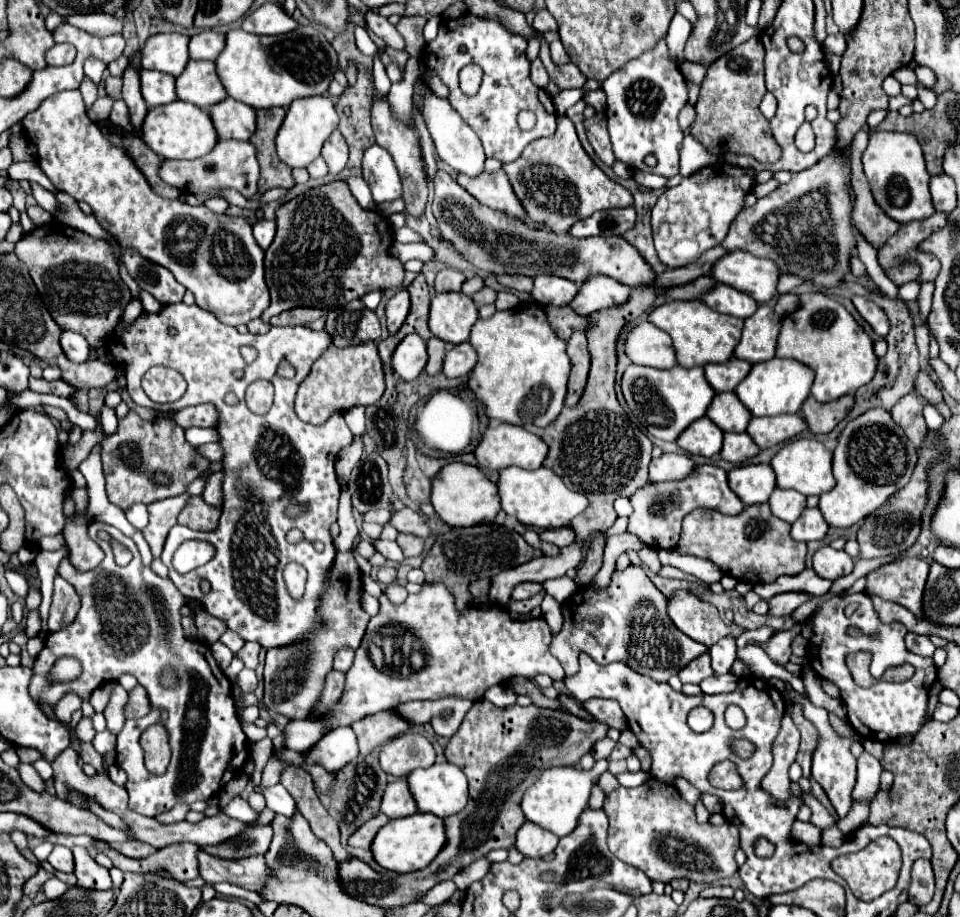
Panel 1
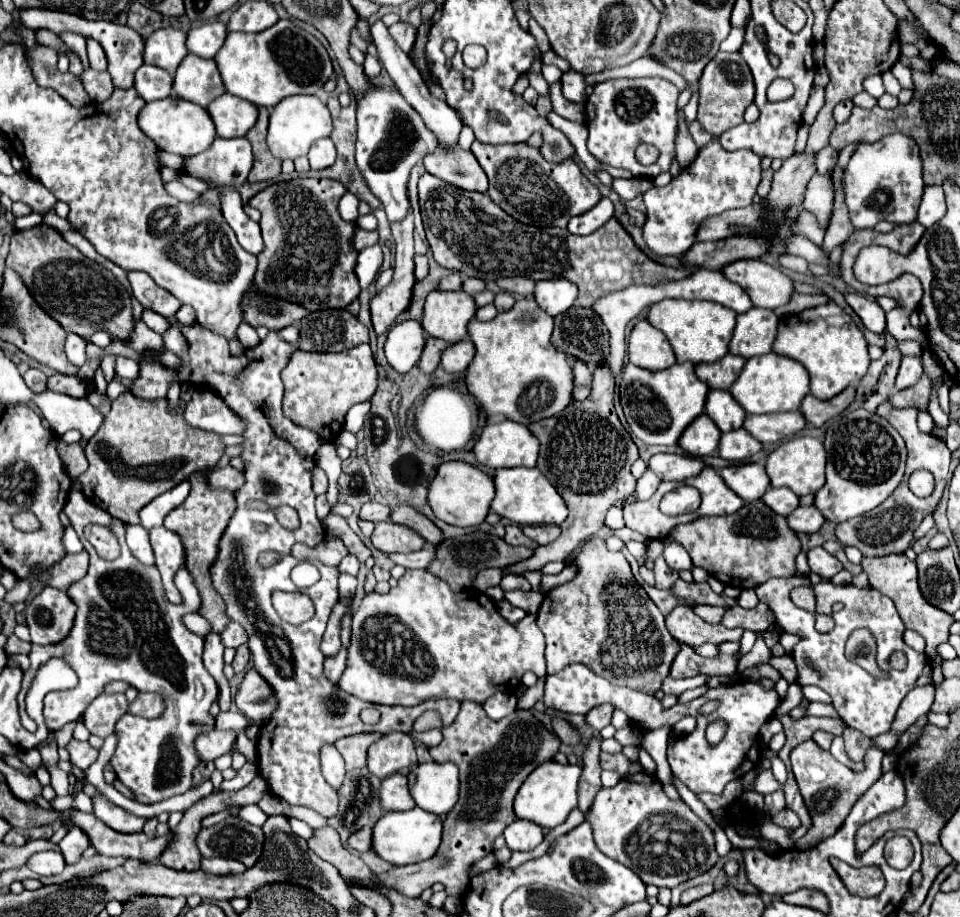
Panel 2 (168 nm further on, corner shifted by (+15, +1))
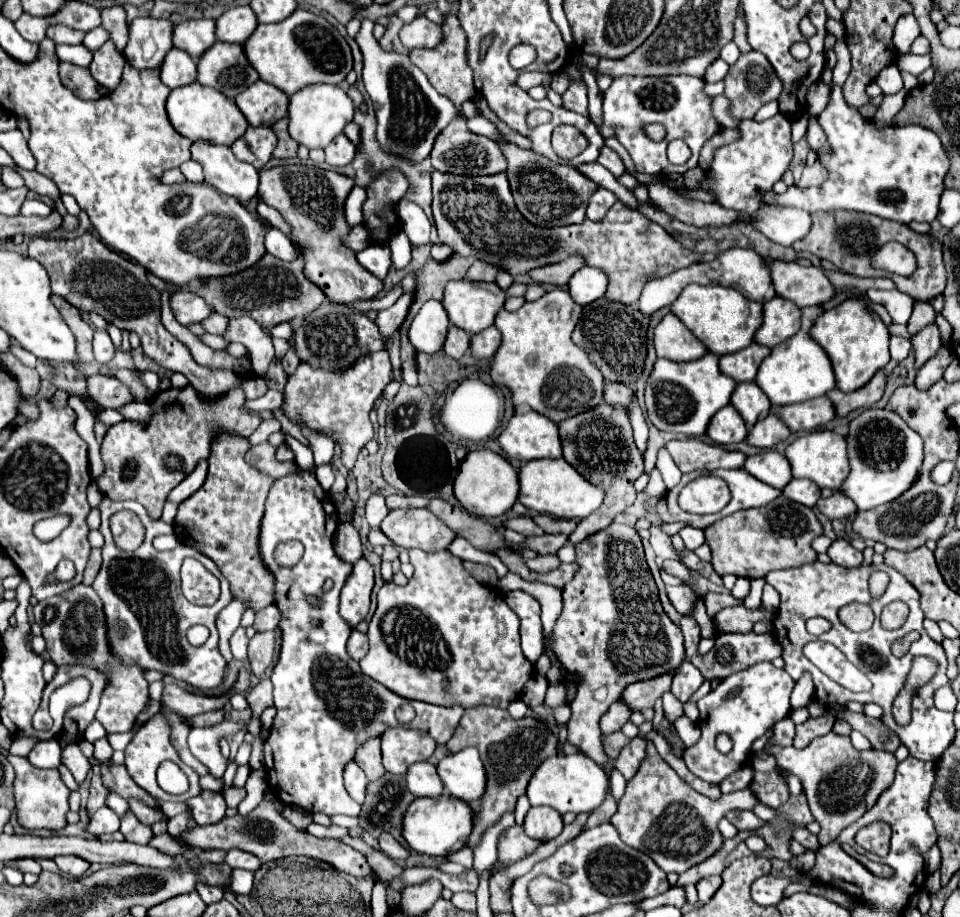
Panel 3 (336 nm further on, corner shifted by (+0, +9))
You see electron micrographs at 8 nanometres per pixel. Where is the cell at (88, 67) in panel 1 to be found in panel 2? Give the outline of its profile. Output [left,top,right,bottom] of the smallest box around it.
[61,32,89,68]

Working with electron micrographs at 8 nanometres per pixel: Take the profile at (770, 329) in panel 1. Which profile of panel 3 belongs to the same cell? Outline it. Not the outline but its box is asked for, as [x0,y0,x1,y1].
[754,296,800,348]

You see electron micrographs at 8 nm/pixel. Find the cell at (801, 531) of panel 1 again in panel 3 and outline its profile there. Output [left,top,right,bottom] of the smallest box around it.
[818,492,856,520]

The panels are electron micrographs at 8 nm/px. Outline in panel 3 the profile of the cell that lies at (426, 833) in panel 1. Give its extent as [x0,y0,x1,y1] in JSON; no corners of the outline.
[402,794,474,856]

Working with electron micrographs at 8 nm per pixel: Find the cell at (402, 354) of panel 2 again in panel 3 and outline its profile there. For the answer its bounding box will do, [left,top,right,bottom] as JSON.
[410,300,450,352]

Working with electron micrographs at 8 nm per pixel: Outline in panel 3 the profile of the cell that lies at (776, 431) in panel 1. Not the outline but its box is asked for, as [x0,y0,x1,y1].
[776,396,836,432]

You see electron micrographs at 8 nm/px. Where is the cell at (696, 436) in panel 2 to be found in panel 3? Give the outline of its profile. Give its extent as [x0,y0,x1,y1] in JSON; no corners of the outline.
[708,406,748,444]

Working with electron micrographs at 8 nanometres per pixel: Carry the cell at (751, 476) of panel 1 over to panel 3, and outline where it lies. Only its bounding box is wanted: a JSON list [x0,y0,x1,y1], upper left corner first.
[744,450,792,490]

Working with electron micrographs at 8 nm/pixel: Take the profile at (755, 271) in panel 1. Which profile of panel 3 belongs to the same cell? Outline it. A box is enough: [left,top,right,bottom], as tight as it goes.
[764,258,836,306]

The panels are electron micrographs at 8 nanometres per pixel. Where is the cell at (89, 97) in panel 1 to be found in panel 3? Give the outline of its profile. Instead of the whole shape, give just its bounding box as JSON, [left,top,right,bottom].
[84,26,108,52]

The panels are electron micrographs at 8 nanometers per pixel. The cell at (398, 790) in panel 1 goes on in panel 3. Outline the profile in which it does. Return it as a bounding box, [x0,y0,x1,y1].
[406,762,444,798]

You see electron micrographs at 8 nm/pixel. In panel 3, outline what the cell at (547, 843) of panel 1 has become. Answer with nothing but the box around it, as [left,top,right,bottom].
[524,806,564,842]

